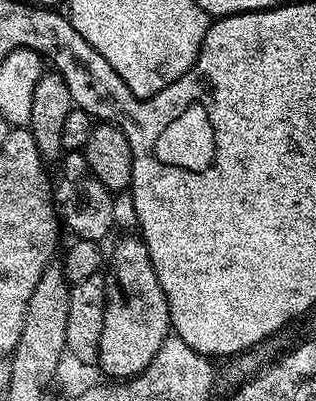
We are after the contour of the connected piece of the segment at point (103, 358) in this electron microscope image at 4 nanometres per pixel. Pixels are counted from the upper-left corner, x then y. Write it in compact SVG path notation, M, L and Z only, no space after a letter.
M122 235L122 238L114 245L114 250L108 253L108 268L105 270L106 278L106 310L104 311L104 327L100 331L100 343L98 344L97 368L100 367L107 373L110 379L129 379L140 375L144 371L144 367L148 367L148 363L152 363L152 359L156 357L156 351L160 351L160 347L171 336L170 327L170 308L168 307L168 299L164 295L164 287L160 287L160 279L156 279L156 267L152 267L152 255L148 255L148 247L142 241L141 236L126 237L130 235Z

